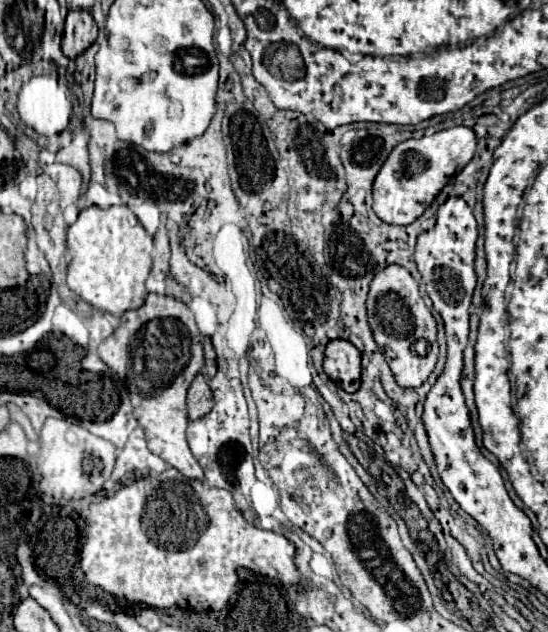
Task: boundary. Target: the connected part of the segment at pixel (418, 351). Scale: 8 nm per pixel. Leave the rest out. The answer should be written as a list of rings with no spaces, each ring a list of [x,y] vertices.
[[[389,265],[381,269],[371,285],[367,295],[367,321],[373,331],[373,337],[379,349],[389,363],[397,385],[401,387],[419,387],[437,363],[437,325],[431,311],[425,307],[417,281],[401,265]]]

